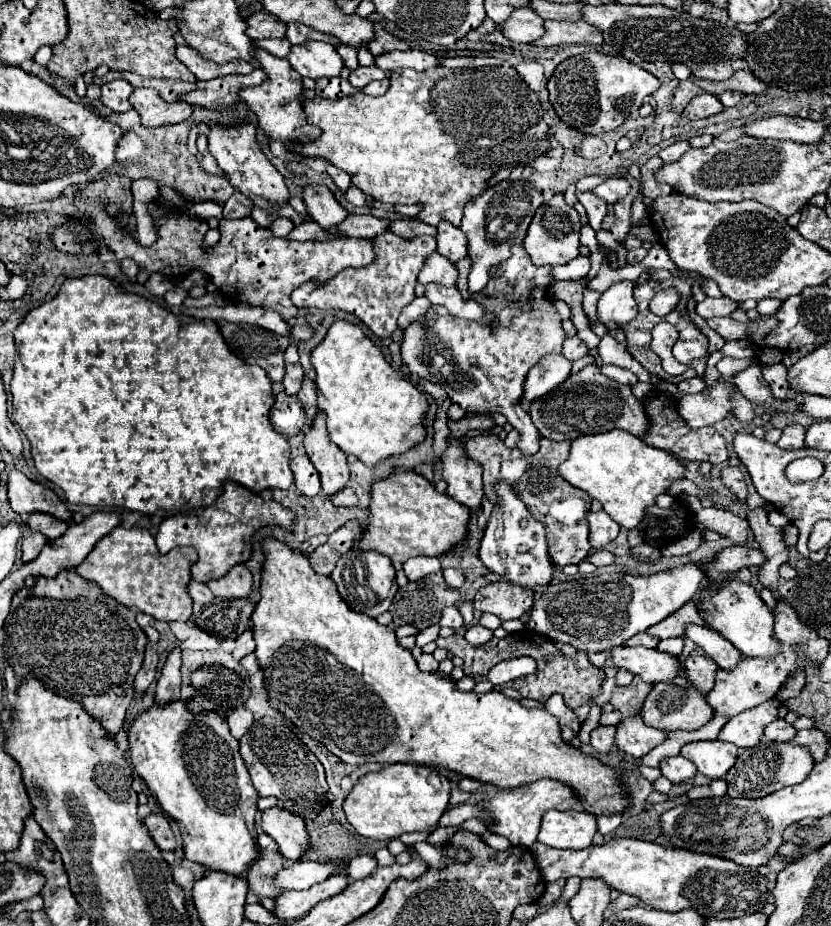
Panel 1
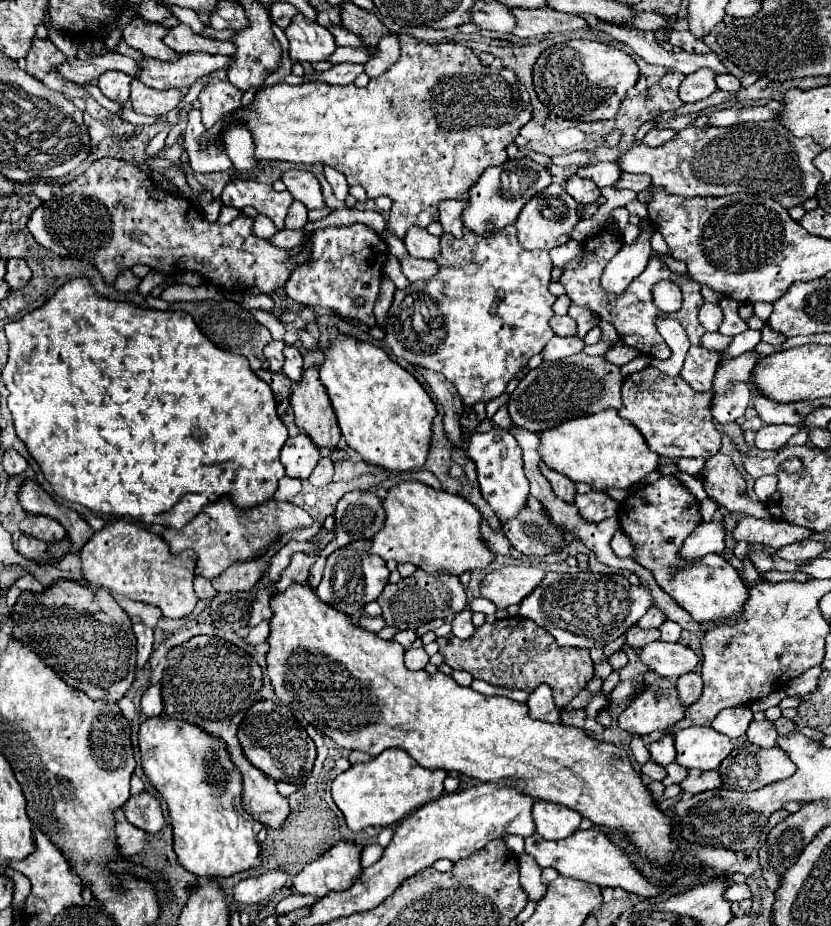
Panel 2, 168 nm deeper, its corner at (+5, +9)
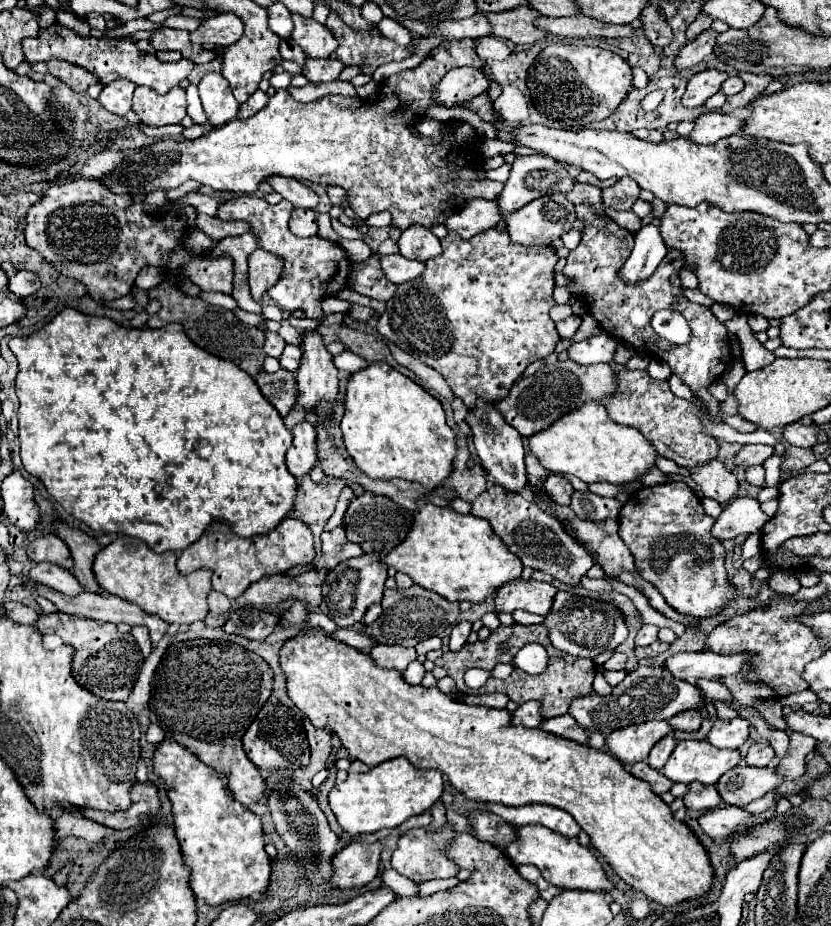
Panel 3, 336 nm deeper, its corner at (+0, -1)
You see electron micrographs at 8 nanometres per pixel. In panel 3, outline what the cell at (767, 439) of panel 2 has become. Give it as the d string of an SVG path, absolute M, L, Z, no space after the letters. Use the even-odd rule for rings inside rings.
M746 444L740 448L740 452L736 454L734 462L742 468L750 468L756 464L762 464L766 458L770 458L774 452L772 446L764 446L764 444Z

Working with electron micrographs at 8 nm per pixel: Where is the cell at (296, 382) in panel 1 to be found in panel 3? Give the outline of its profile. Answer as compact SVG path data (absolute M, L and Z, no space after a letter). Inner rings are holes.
M264 332L266 334L266 342L264 342L264 348L266 348L266 354L268 356L274 356L274 358L280 358L286 342L284 338L278 334L278 332Z

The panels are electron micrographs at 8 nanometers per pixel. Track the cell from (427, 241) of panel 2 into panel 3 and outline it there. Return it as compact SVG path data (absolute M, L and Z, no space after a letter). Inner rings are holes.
M420 224L406 228L398 240L398 246L402 256L410 260L420 260L420 262L426 262L428 258L442 254L440 240L428 228L422 228Z

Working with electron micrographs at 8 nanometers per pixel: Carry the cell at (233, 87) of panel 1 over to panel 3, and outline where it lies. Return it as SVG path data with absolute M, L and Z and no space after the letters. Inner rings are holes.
M54 22L50 28L40 28L40 34L36 40L22 40L22 50L28 62L46 62L46 60L66 60L70 64L76 64L88 72L92 72L100 84L108 84L118 78L126 78L138 86L150 86L158 94L170 92L174 86L178 86L180 80L188 78L192 70L190 60L178 60L178 62L160 62L154 54L142 56L142 52L136 48L130 40L98 40L92 36L80 36L74 30L62 26L60 22Z

